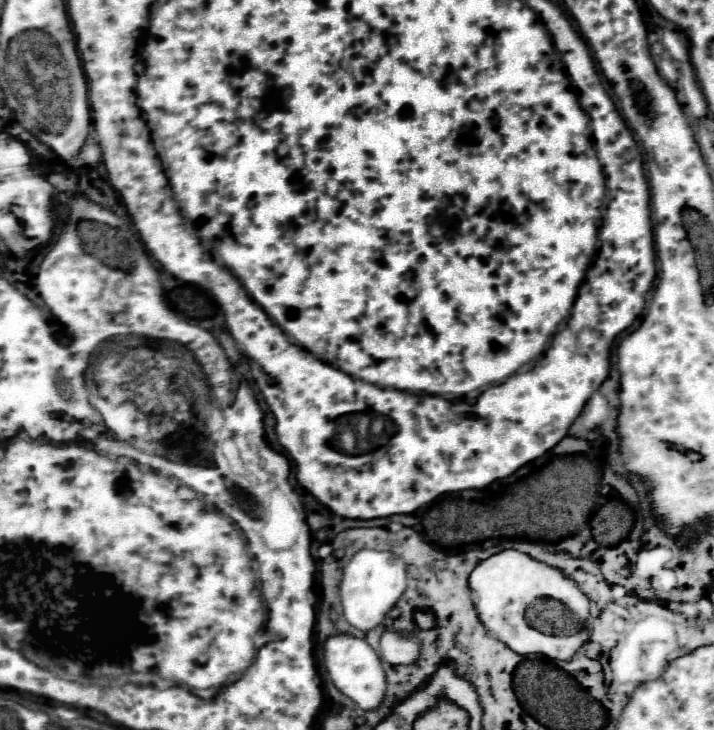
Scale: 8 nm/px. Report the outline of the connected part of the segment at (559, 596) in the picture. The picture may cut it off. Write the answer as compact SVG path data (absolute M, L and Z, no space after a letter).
M510 548L480 560L468 576L468 586L478 618L488 634L520 656L540 654L548 660L570 662L590 638L590 602L578 582L560 572L560 568L540 562L520 550Z

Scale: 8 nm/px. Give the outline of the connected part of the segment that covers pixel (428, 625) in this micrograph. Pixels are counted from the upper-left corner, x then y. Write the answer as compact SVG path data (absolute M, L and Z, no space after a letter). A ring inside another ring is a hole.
M414 608L412 618L414 618L416 628L420 628L420 630L432 630L432 628L436 628L436 614L432 610Z

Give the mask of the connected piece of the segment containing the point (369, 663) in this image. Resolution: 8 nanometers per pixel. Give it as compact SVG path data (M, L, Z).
M344 632L332 634L324 642L324 668L332 680L332 684L350 700L354 700L364 710L374 710L384 700L386 676L380 666L376 652L368 646L364 638L356 638Z

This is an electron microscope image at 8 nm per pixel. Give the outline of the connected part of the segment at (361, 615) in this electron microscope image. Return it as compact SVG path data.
M360 550L352 556L348 566L344 568L344 576L340 582L340 600L344 608L346 620L354 628L370 630L378 626L396 600L406 590L406 564L392 552L378 550Z

